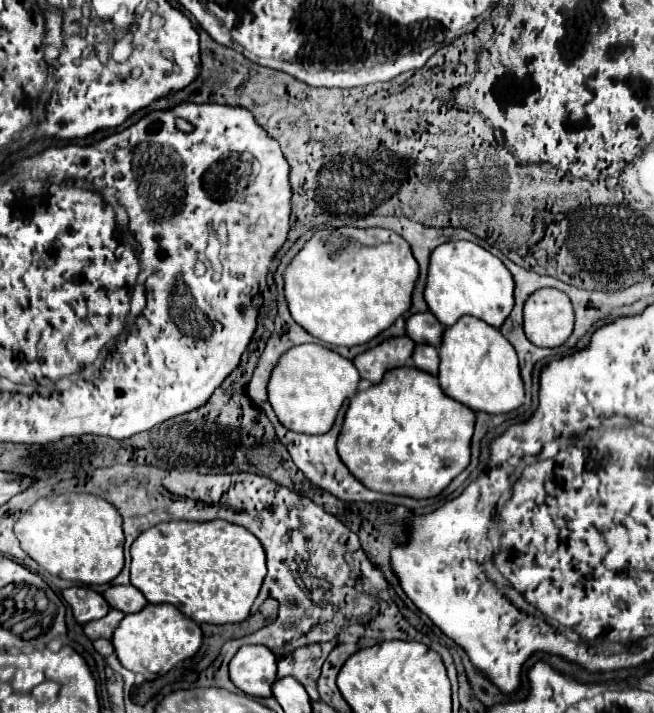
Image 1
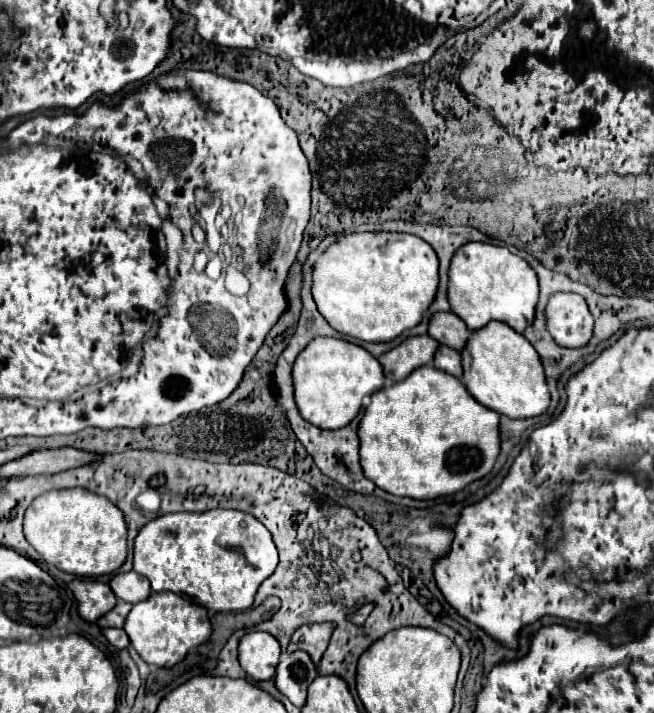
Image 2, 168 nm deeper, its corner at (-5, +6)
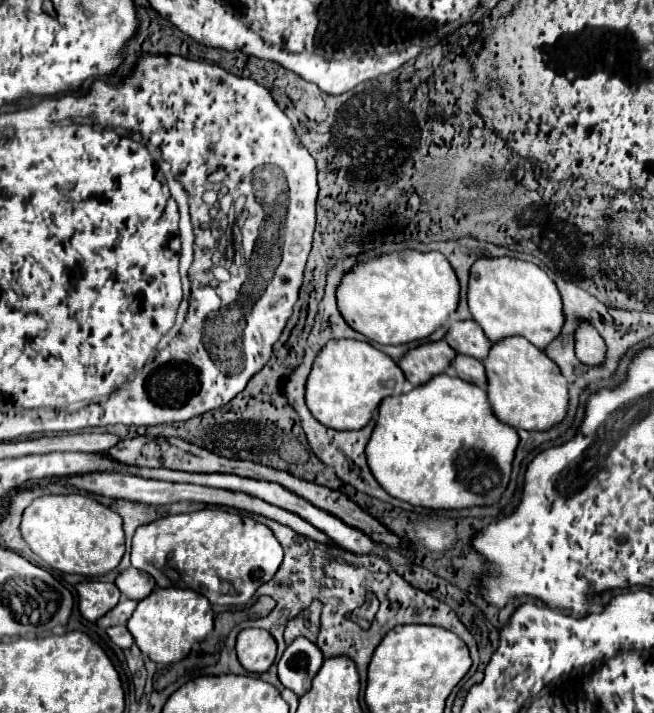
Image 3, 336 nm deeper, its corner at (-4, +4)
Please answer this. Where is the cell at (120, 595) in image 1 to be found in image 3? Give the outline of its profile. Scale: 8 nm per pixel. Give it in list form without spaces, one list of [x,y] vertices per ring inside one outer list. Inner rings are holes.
[[[128,568],[116,578],[116,586],[120,588],[120,592],[126,598],[144,600],[154,590],[156,582],[150,574],[142,572],[142,570],[136,570],[136,568]]]

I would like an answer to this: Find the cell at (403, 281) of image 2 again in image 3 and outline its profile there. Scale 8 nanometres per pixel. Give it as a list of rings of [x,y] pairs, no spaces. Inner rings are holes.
[[[414,250],[390,252],[370,262],[360,262],[358,266],[354,266],[354,270],[348,272],[348,276],[344,276],[336,298],[344,320],[348,320],[348,324],[352,324],[354,330],[364,334],[372,342],[408,344],[428,338],[444,322],[450,320],[460,302],[460,282],[456,278],[454,268],[440,252],[428,252],[428,254],[420,254]]]

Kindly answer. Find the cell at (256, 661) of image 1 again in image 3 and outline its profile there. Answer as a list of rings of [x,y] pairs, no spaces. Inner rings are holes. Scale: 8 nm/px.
[[[246,628],[236,638],[236,652],[248,672],[266,672],[276,658],[276,640],[266,630]]]

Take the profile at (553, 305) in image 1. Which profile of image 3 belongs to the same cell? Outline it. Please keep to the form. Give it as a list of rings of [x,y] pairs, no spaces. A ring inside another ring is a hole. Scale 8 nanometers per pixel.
[[[584,324],[584,328],[580,328],[580,332],[576,332],[576,356],[586,366],[604,364],[606,344],[598,336],[596,328],[588,328],[588,324]]]

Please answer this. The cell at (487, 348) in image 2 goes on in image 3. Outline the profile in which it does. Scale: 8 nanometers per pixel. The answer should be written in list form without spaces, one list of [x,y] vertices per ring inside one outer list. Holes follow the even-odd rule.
[[[510,336],[492,346],[488,360],[488,400],[496,416],[516,430],[550,430],[560,424],[568,410],[568,380],[560,368],[532,342]]]

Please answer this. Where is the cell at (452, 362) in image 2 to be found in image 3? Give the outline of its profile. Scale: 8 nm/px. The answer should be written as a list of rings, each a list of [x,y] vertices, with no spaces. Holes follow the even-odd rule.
[[[456,356],[456,360],[452,362],[452,370],[456,376],[460,376],[462,380],[476,384],[480,388],[486,386],[486,368],[480,360],[470,358],[470,356]]]

